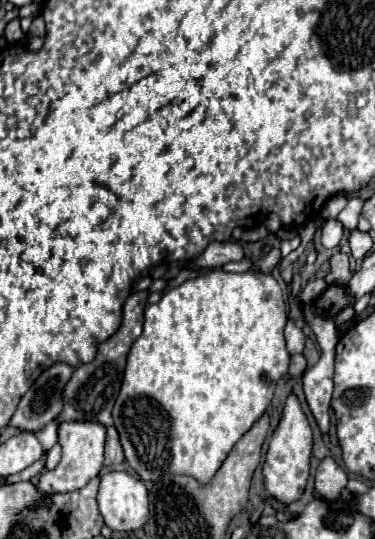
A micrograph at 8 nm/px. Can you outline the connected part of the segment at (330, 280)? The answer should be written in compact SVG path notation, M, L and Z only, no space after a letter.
M336 253L330 259L330 275L326 277L328 285L346 285L350 281L352 273L348 267L348 255Z

